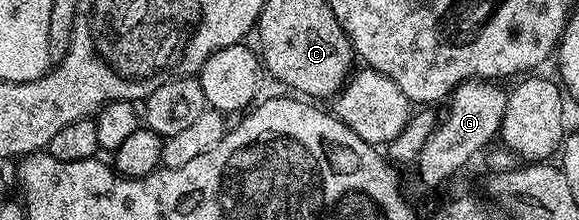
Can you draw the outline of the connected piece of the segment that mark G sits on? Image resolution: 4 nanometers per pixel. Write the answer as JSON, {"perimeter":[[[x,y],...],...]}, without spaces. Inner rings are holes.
{"perimeter":[[[470,78],[461,82],[444,103],[445,114],[440,115],[435,132],[427,136],[423,152],[419,152],[415,163],[417,182],[423,189],[441,186],[452,174],[457,174],[492,138],[496,139],[501,130],[503,112],[509,99],[506,87],[493,80]]]}

